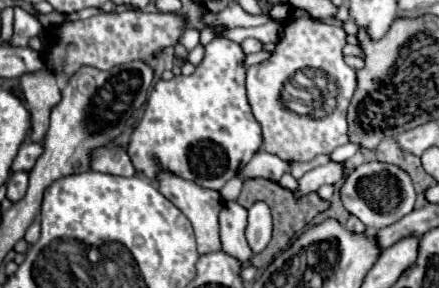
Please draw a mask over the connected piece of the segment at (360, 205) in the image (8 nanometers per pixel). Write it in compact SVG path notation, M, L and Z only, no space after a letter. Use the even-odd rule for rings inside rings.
M367 163L357 167L347 177L341 189L341 197L347 211L359 217L369 229L383 229L387 225L393 225L395 221L411 213L415 205L415 191L409 175L403 169L387 163Z

